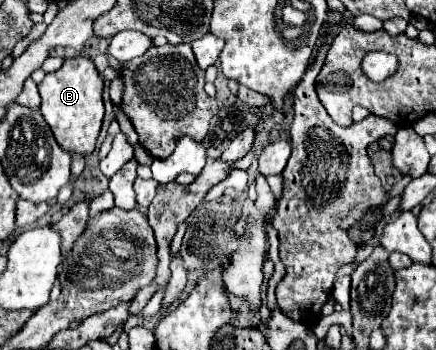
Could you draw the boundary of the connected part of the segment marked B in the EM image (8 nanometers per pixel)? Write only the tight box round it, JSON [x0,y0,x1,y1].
[39,55,103,153]

